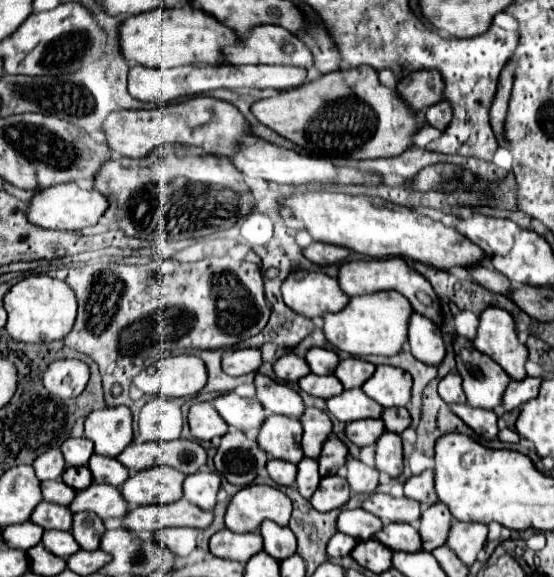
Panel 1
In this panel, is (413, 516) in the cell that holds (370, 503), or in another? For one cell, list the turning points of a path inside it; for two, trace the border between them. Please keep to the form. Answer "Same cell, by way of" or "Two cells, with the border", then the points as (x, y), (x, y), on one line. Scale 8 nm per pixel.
Same cell, by way of (389, 513)

